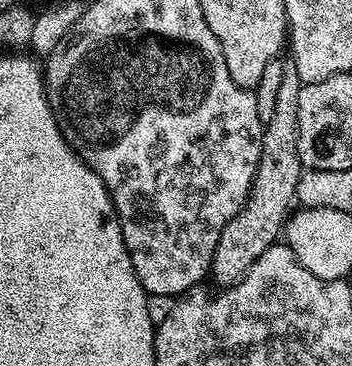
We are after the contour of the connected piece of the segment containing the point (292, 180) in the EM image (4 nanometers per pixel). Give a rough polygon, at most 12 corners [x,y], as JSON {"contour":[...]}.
{"contour":[[280,71],[248,199],[210,278],[242,280],[297,205],[298,72]]}

